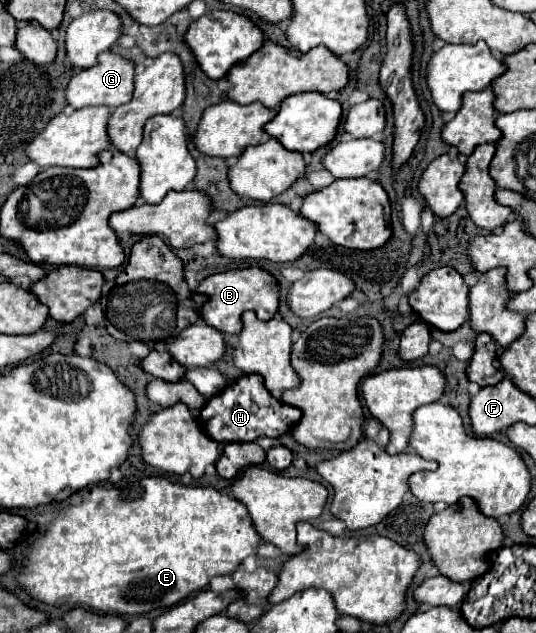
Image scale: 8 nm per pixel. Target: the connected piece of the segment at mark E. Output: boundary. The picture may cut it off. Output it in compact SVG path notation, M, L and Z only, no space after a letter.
M143 478L137 480L135 484L129 484L125 488L103 488L103 486L95 486L89 494L87 502L81 502L77 506L69 506L67 510L61 510L47 526L45 534L41 538L37 538L37 542L27 550L25 560L23 560L23 568L17 576L17 584L33 598L45 604L71 604L71 606L83 606L95 612L103 612L103 614L123 614L123 616L139 616L139 614L149 614L151 610L157 608L169 608L177 602L183 602L185 598L189 598L191 594L203 590L209 580L213 576L221 576L221 574L231 574L241 562L243 558L255 554L257 544L261 542L259 534L255 534L253 524L249 520L249 514L243 506L239 506L237 500L233 500L233 496L229 494L219 494L213 488L195 488L195 486L183 486L183 484L173 484L167 478Z

